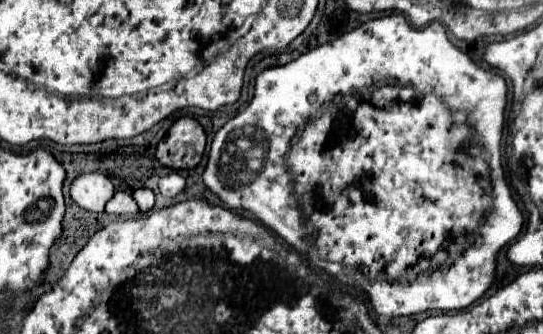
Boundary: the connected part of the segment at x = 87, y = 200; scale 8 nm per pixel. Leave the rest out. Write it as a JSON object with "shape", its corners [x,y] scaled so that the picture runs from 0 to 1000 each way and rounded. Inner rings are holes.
{"shape":[[[164,515],[164,521],[145,521],[131,545],[127,581],[134,605],[145,611],[149,623],[164,635],[190,635],[197,599],[212,581],[212,563],[201,527],[186,515]]]}

